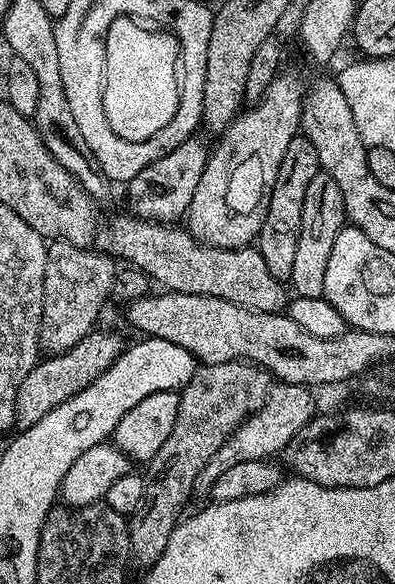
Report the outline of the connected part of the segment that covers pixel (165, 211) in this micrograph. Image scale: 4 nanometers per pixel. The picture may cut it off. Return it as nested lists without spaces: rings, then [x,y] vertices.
[[[192,135],[185,139],[171,154],[149,163],[139,170],[138,176],[132,181],[126,182],[125,189],[131,196],[130,212],[134,216],[175,223],[186,214],[193,199],[193,191],[197,191],[197,183],[201,183],[201,175],[205,171],[205,163],[209,156],[209,141],[208,145],[206,141],[208,138],[199,136]]]

